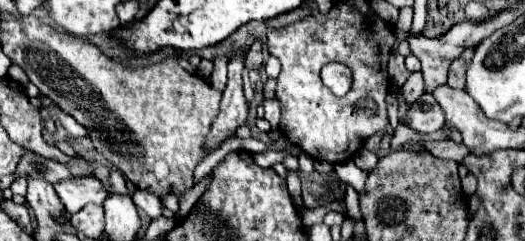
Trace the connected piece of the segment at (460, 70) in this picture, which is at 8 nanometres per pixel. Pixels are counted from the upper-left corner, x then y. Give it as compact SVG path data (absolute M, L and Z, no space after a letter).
M466 49L452 65L450 65L450 75L448 75L448 85L456 87L456 89L464 89L464 81L466 81L466 69L470 67L472 55L475 49Z

